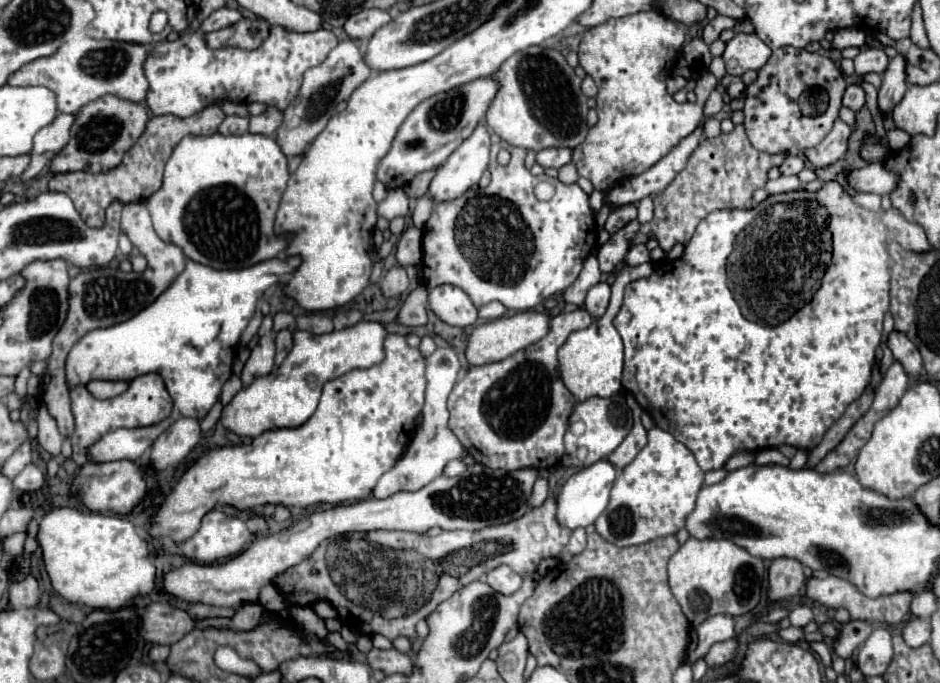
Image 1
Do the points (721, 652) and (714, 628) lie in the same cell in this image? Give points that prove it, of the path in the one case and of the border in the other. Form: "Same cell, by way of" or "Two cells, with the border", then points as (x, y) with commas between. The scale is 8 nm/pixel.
Two cells, with the border (705, 658), (705, 656), (708, 654), (708, 651), (712, 648), (712, 645), (715, 645), (716, 643), (722, 641), (727, 641), (728, 639), (735, 638)

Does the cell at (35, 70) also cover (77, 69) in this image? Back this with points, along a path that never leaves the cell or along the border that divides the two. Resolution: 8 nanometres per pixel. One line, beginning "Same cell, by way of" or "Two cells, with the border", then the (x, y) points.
Same cell, by way of (40, 65)

